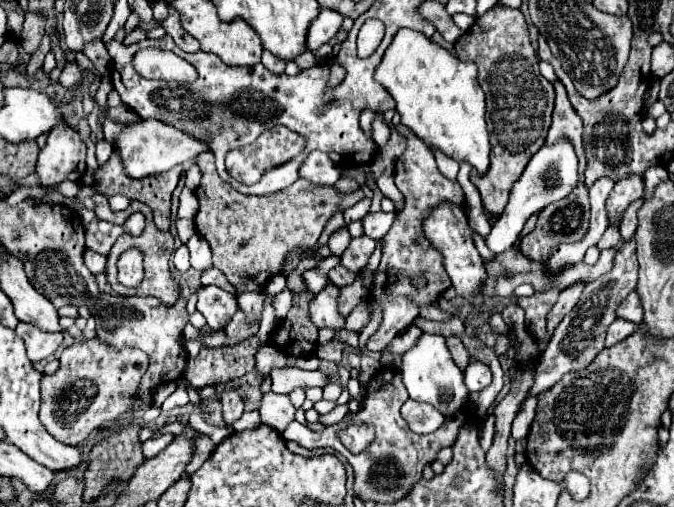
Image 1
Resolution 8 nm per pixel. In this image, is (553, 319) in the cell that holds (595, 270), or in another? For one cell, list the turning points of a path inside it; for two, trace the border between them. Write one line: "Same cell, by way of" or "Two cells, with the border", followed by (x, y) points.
Two cells, with the border (559, 291), (562, 291), (563, 289), (566, 289), (567, 287), (574, 285), (574, 282), (584, 281), (587, 283)

